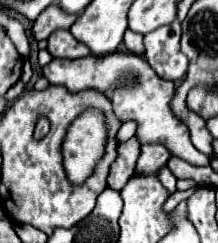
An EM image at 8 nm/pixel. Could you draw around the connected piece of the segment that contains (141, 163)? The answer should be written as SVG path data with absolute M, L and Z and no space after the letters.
M156 143L142 145L142 153L136 163L136 173L154 173L162 169L168 163L168 159L170 159L170 151L166 151L166 147Z

